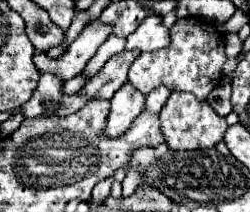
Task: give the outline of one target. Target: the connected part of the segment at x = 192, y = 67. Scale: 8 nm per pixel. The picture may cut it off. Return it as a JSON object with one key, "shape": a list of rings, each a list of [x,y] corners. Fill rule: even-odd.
{"shape":[[[197,17],[179,19],[169,29],[169,35],[171,41],[167,47],[153,53],[141,53],[133,61],[129,69],[129,83],[143,95],[151,93],[159,85],[165,85],[171,91],[187,91],[193,93],[199,101],[205,101],[223,77],[223,65],[227,61],[223,35],[215,29],[213,23],[207,23]]]}

